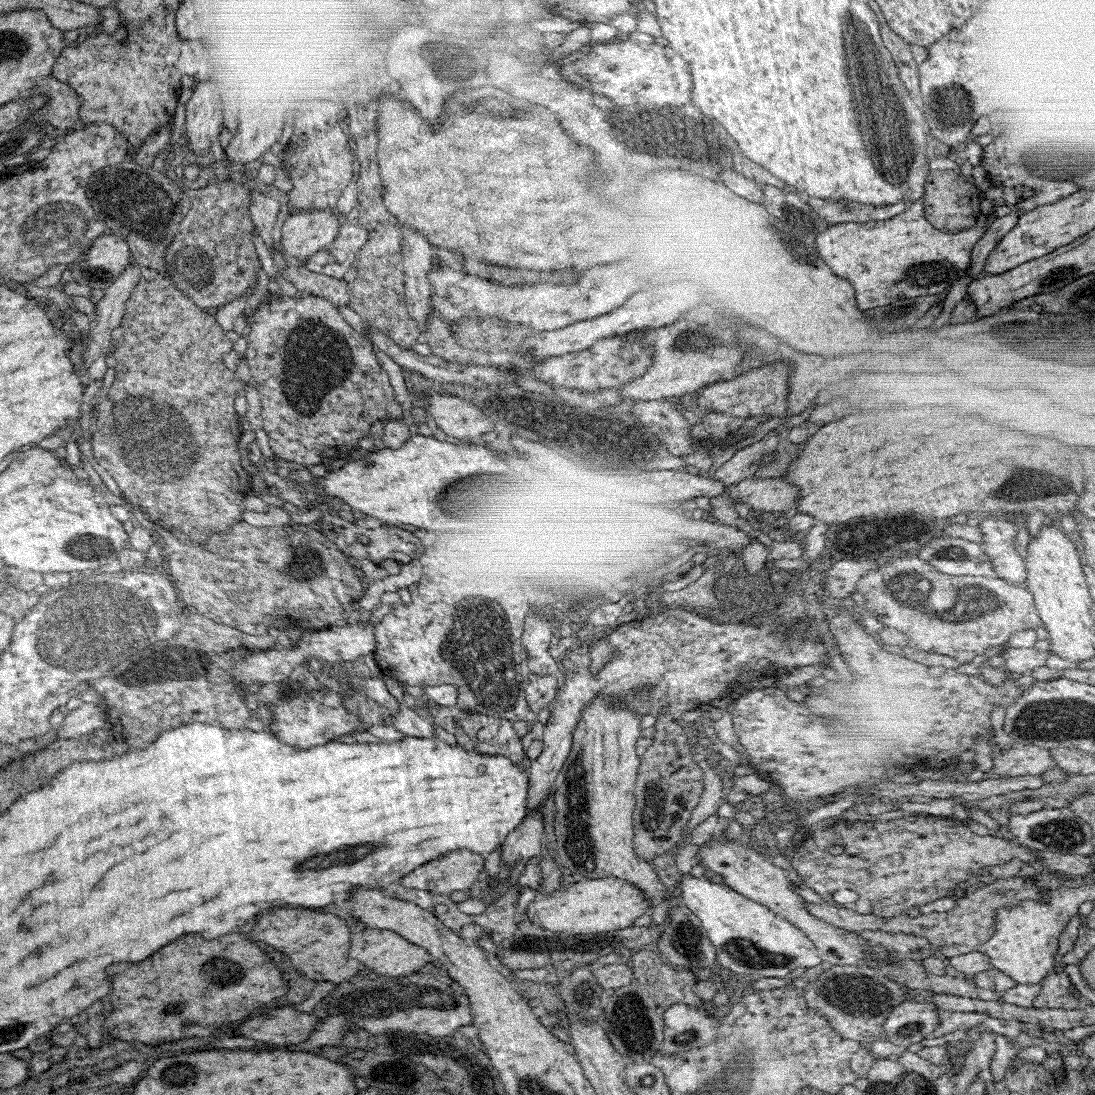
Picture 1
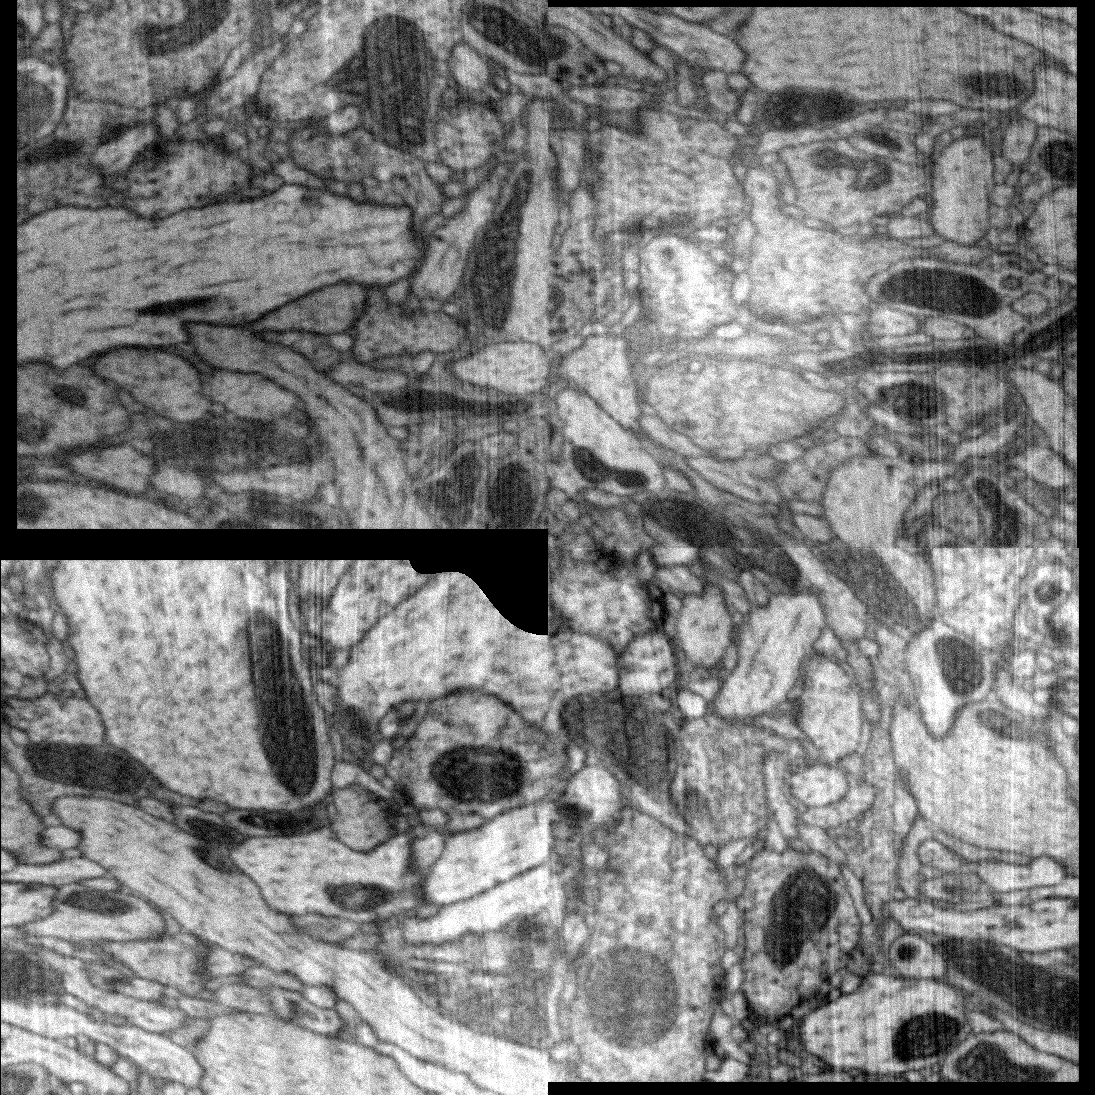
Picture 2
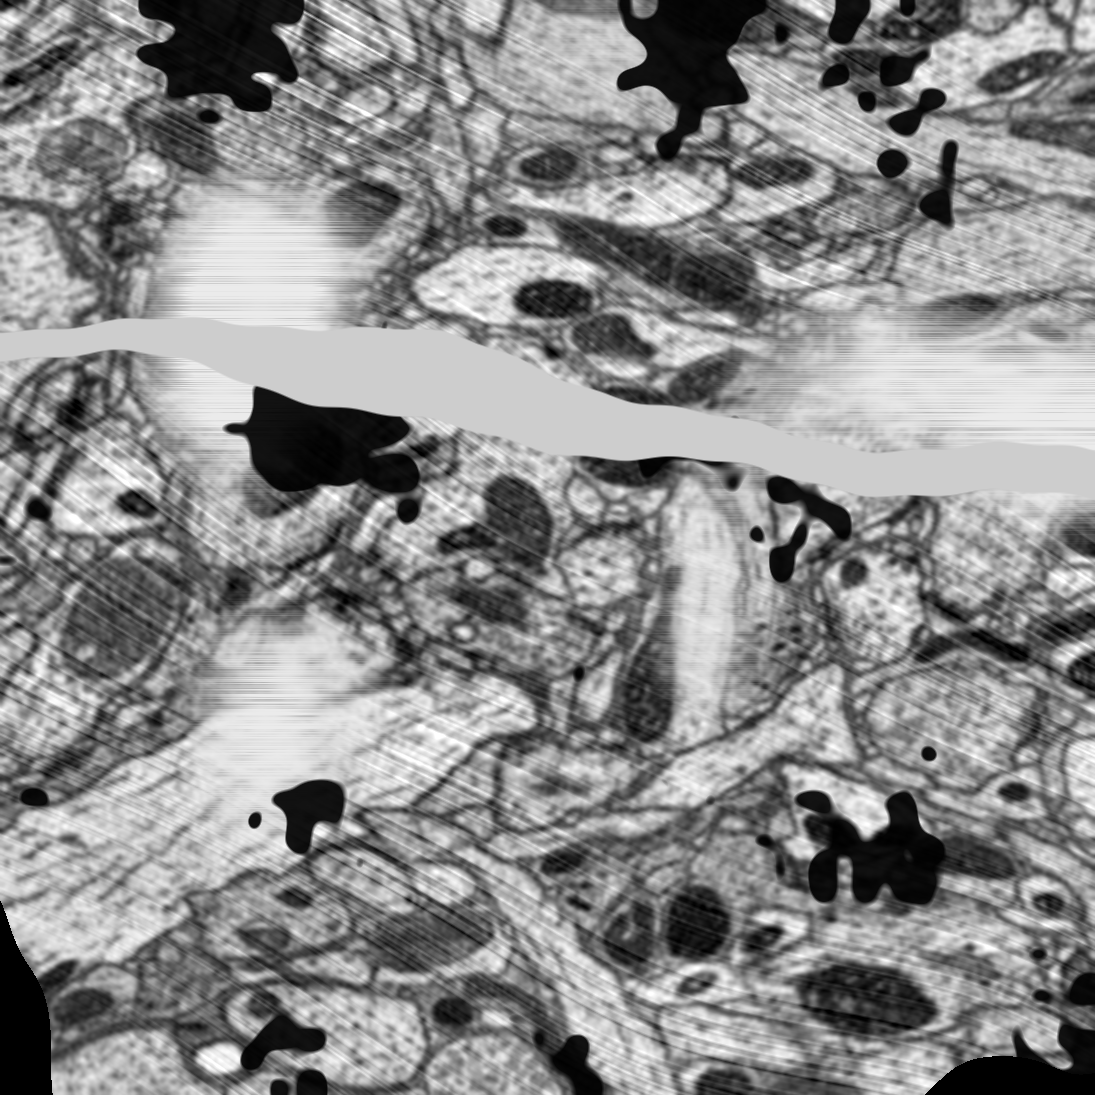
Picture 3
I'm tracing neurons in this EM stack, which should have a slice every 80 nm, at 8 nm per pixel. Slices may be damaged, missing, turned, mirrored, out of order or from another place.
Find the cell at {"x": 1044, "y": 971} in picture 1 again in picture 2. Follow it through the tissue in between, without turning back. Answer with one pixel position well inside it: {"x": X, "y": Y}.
{"x": 864, "y": 506}

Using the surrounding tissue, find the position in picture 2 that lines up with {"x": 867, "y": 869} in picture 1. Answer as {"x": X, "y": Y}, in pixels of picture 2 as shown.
{"x": 708, "y": 402}

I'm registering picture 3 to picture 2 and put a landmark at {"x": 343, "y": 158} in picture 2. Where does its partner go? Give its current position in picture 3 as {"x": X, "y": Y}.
{"x": 475, "y": 619}

